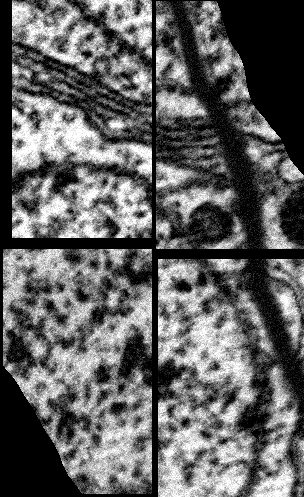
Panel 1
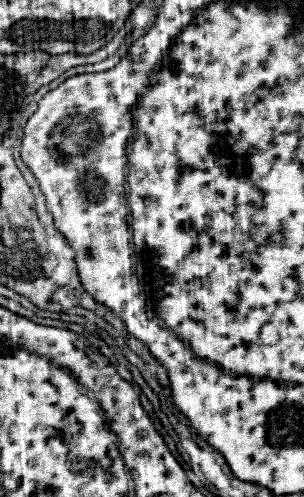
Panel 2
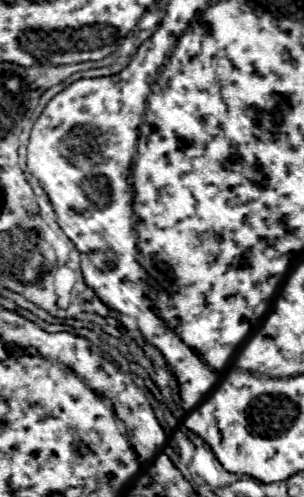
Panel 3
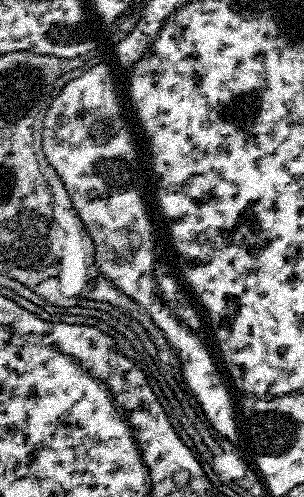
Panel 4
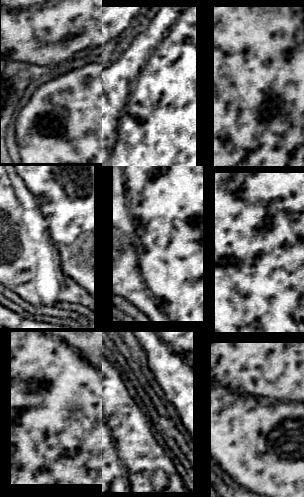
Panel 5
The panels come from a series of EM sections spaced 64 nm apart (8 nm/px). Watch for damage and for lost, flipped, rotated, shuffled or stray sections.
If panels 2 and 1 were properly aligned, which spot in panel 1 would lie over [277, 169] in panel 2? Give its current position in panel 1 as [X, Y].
[97, 372]

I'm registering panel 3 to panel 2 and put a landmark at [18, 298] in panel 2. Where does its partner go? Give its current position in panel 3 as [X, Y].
[27, 304]

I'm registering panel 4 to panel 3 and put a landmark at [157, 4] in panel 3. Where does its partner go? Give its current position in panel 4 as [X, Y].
[131, 7]

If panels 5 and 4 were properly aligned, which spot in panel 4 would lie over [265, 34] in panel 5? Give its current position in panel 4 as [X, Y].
[237, 33]

